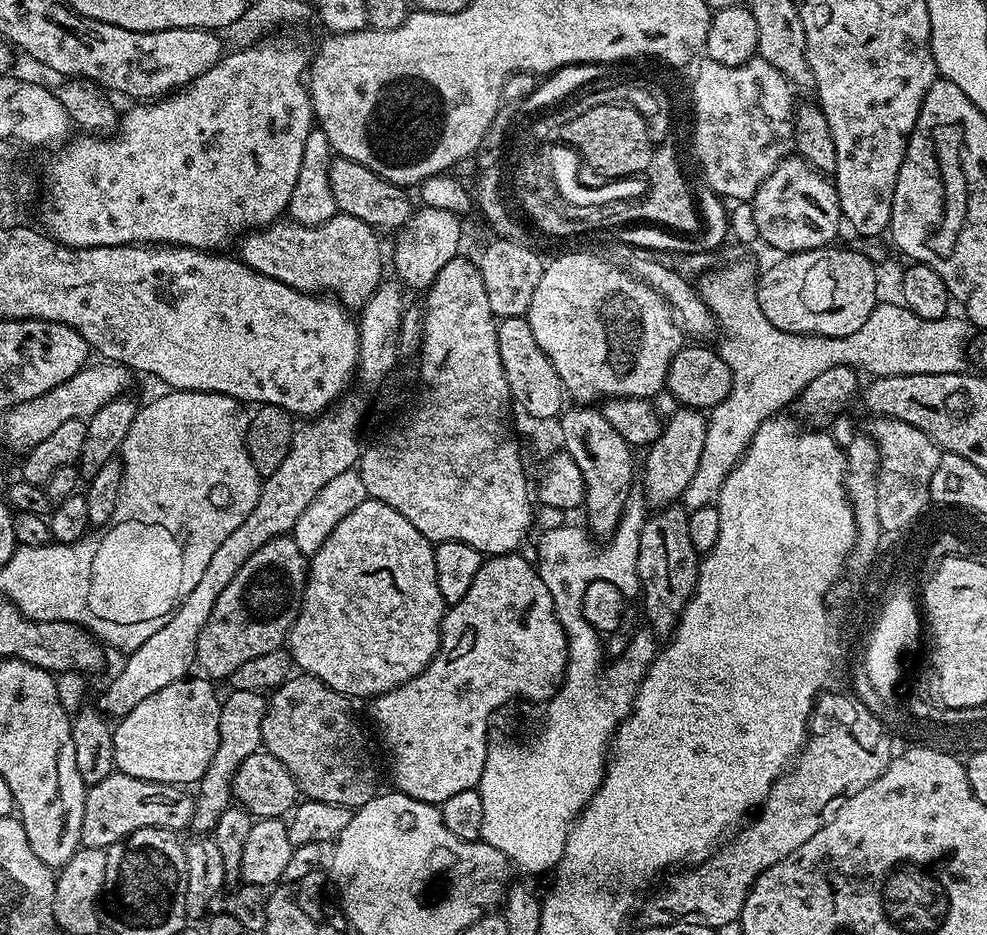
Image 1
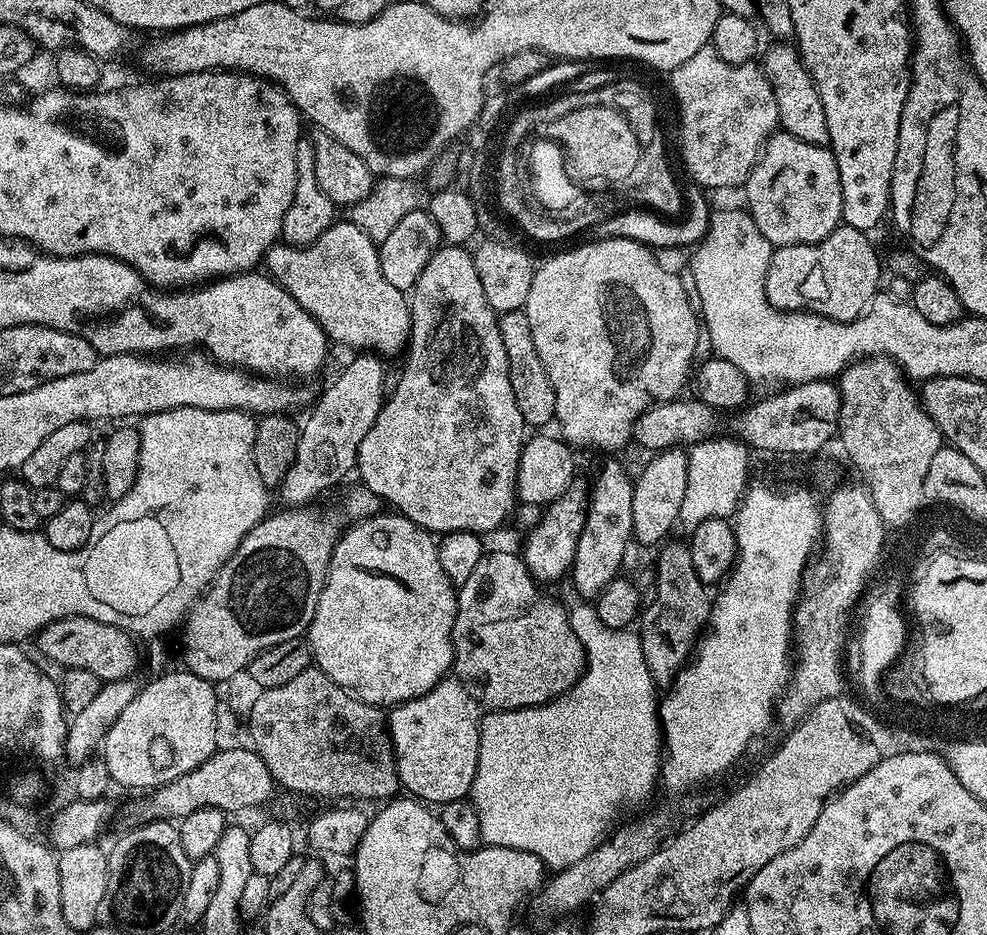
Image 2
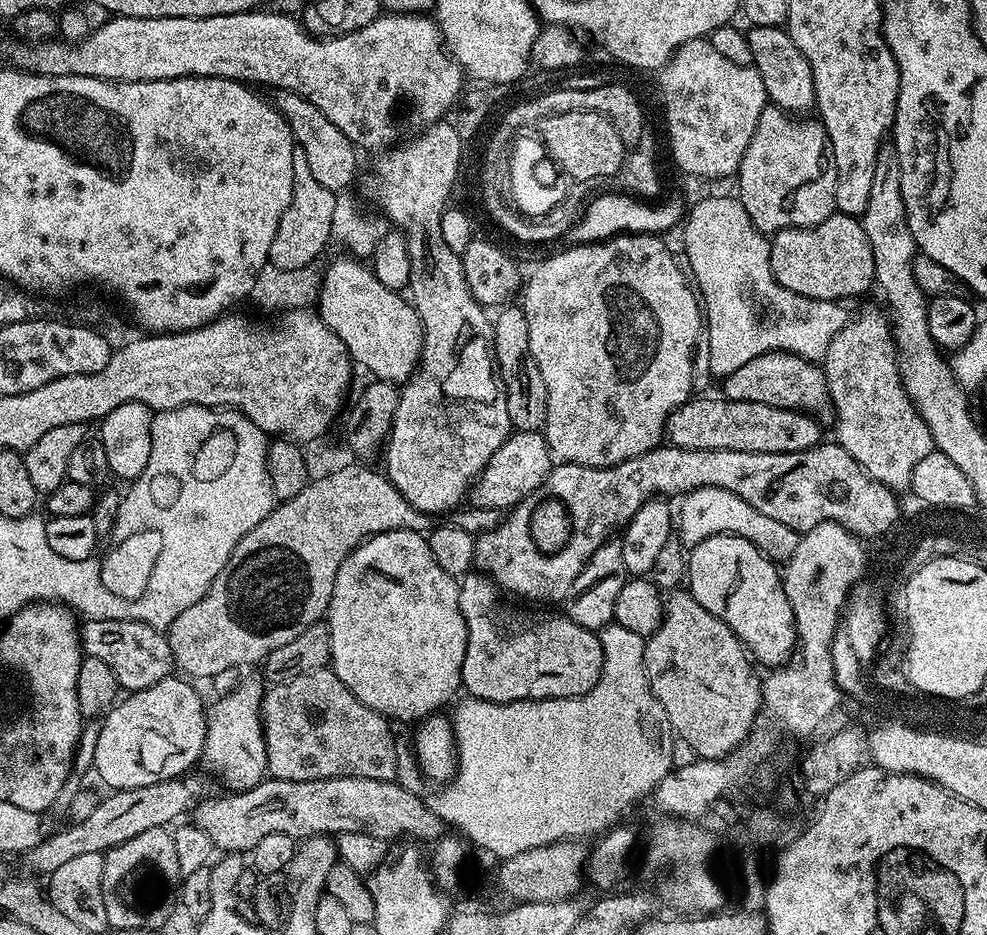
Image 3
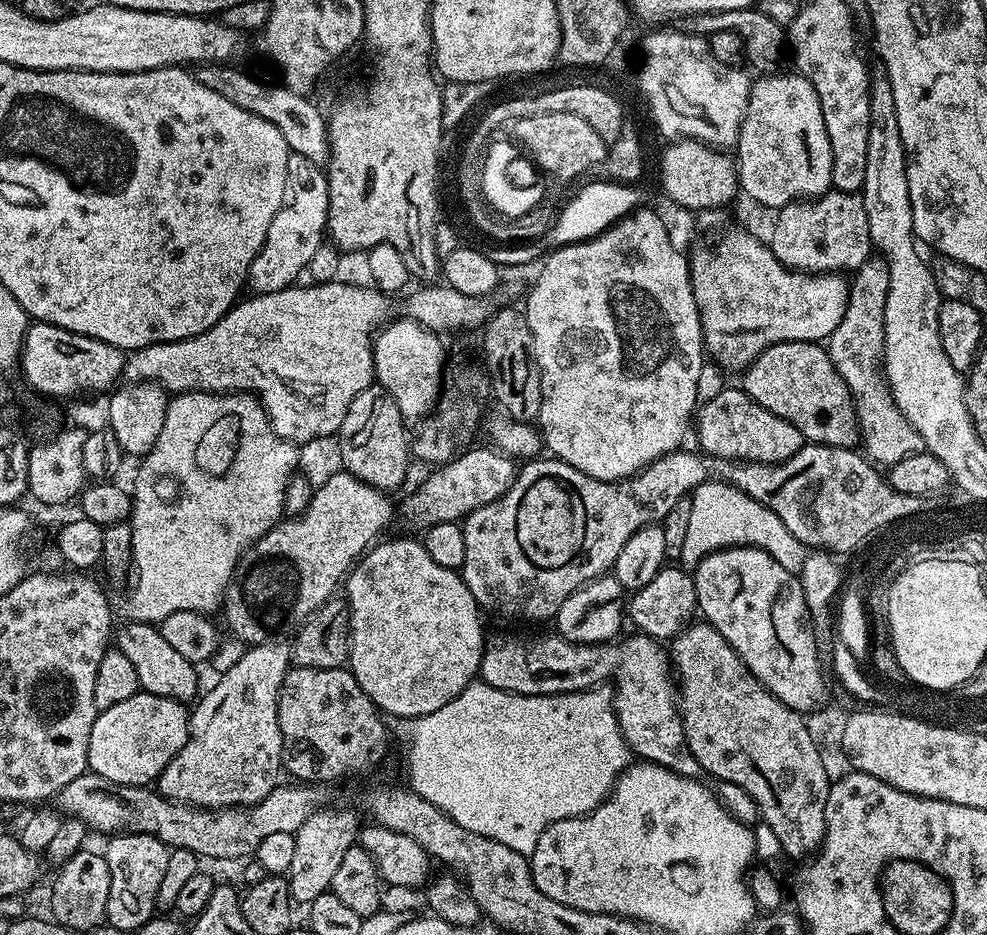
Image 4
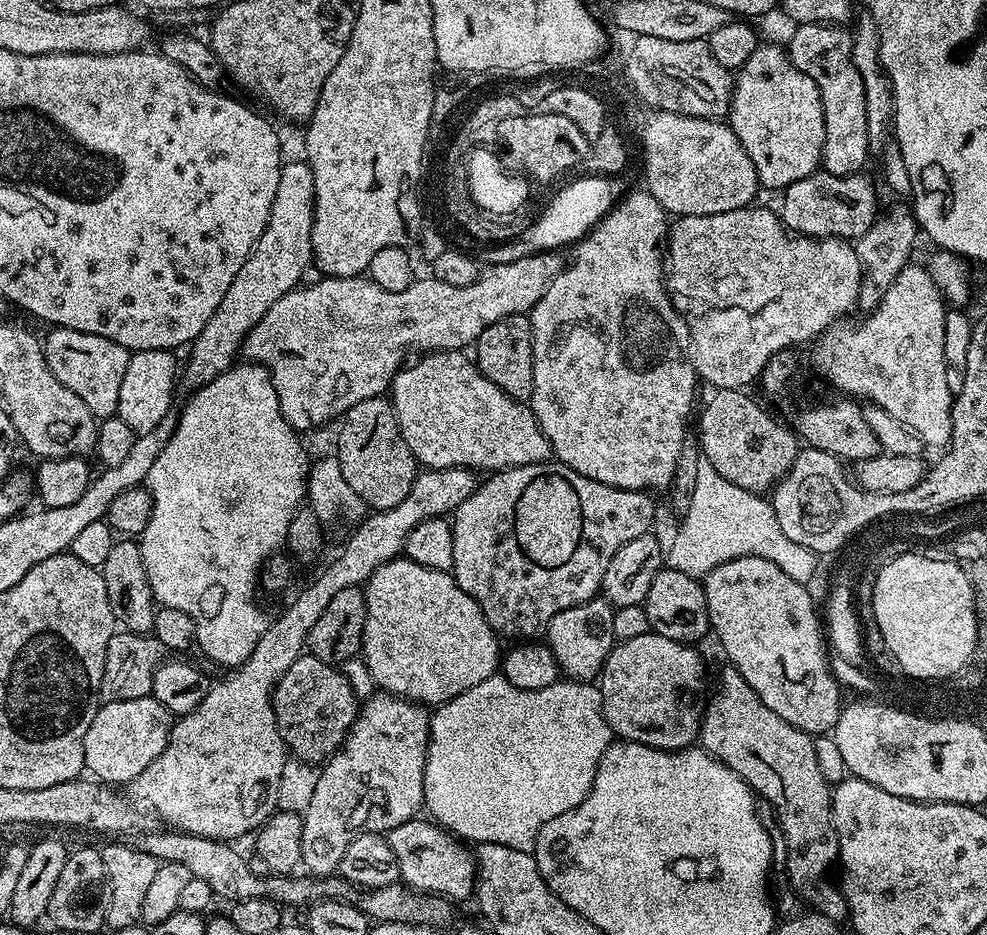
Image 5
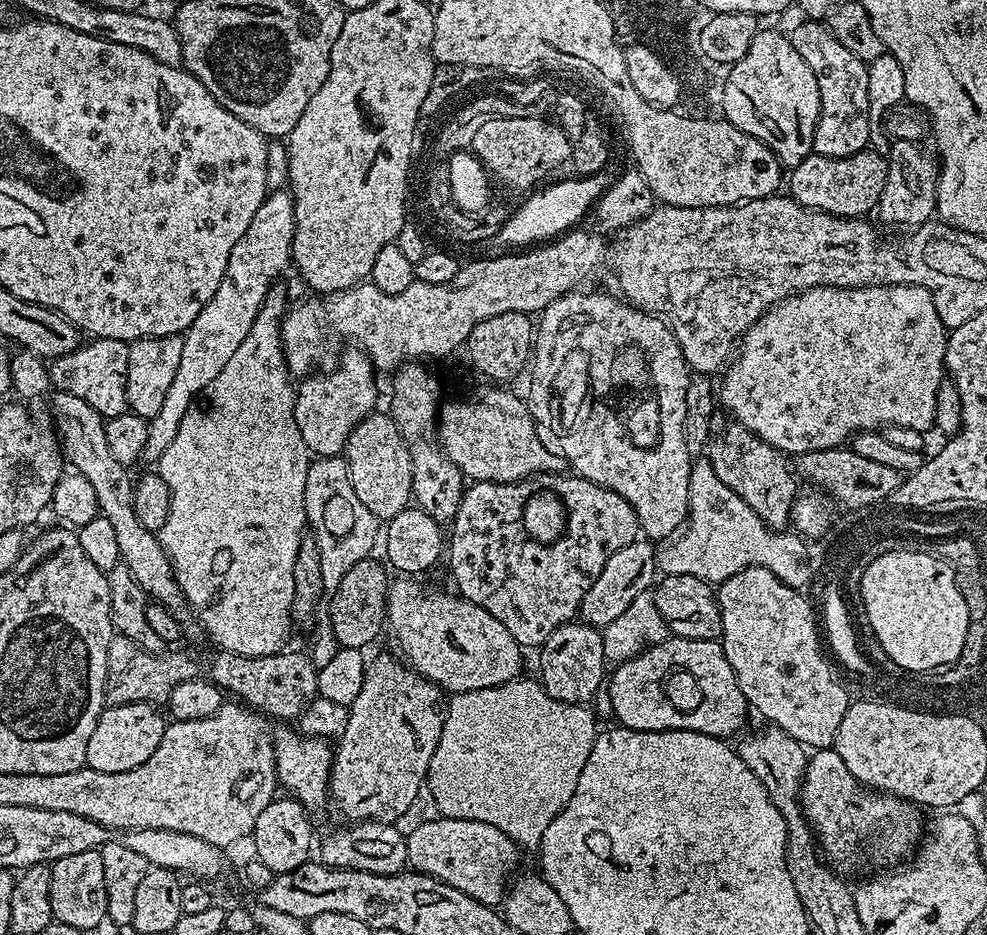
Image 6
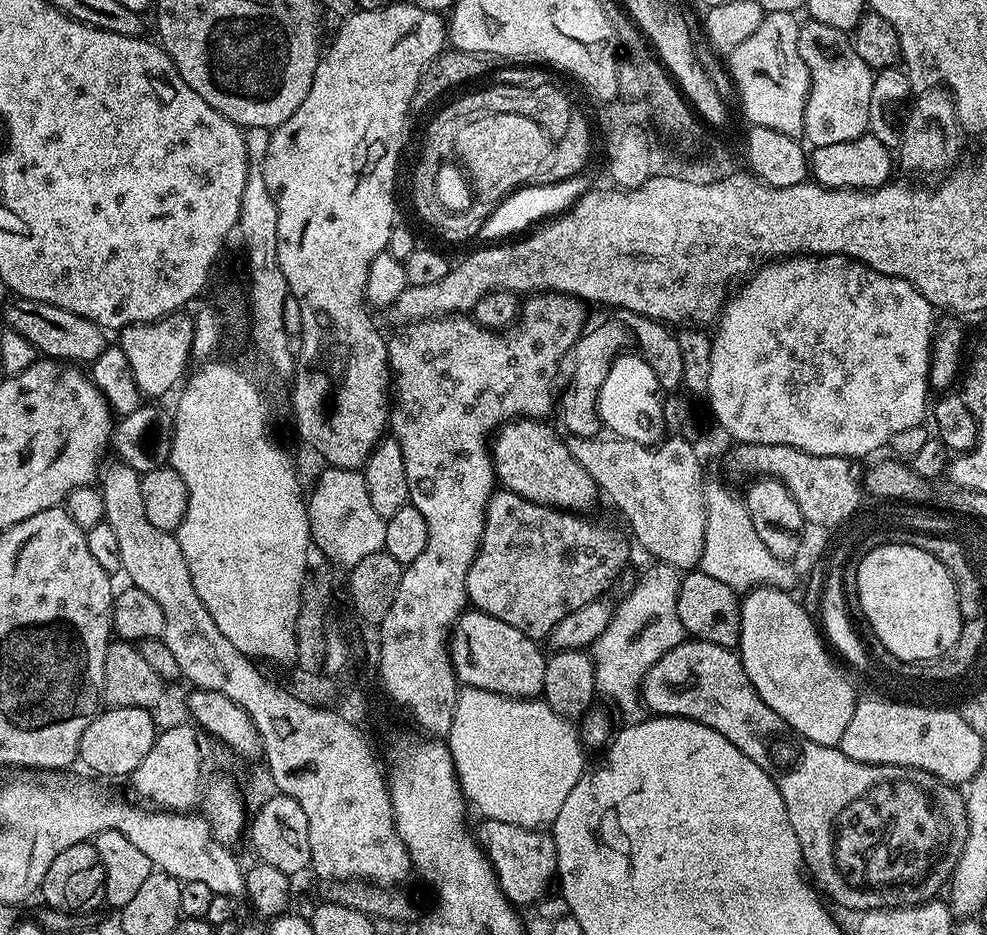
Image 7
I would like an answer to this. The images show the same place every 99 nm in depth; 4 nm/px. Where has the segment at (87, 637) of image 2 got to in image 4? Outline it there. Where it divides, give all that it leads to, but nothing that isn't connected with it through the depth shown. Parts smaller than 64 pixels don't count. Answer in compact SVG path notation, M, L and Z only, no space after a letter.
M128 622L128 625L117 636L115 633L114 642L115 638L115 647L122 654L126 654L126 658L134 666L143 691L174 698L181 702L192 702L197 699L198 693L201 691L200 676L196 673L199 672L197 665L182 658L182 654L178 654L178 650L172 649L170 642L166 642L166 638L162 638L159 627L148 622Z

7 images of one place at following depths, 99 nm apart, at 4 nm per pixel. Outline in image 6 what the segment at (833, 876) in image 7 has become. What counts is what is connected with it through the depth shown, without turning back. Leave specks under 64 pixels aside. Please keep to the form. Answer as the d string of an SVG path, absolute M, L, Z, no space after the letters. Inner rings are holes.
M669 635L668 638L662 642L658 642L657 645L650 645L639 656L634 657L632 660L628 660L624 663L617 663L614 670L616 673L611 673L610 681L606 690L606 695L608 696L610 702L612 703L612 714L614 718L618 718L617 723L621 727L629 728L630 730L642 730L643 732L661 732L662 730L690 730L691 732L697 732L698 734L706 734L707 736L718 736L721 738L732 738L732 735L743 726L748 720L748 715L750 715L750 709L748 707L748 700L742 694L742 686L738 686L738 678L734 674L734 670L730 666L730 662L726 658L724 653L724 645L720 640L695 640L694 638L682 638L681 636ZM832 748L809 755L808 770L800 785L800 809L816 833L824 859L841 874L868 868L872 860L900 860L922 840L922 832L920 836L919 830L912 828L913 805L898 796L866 790Z

